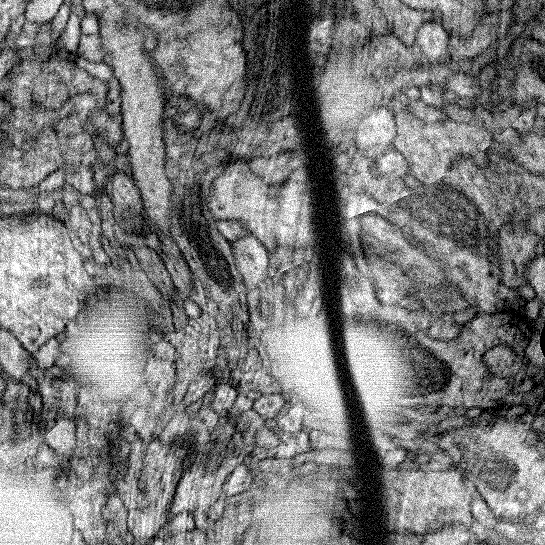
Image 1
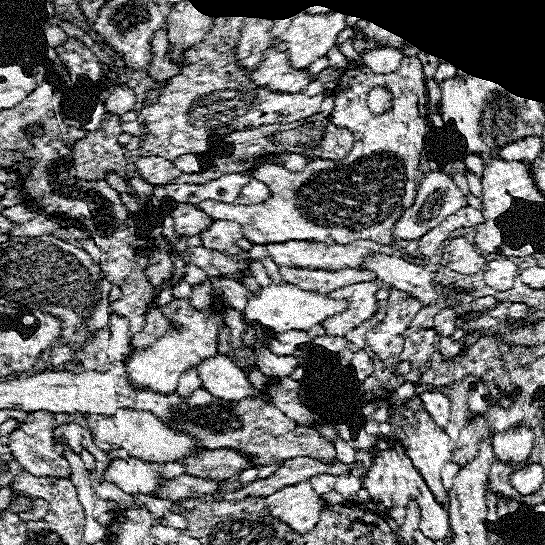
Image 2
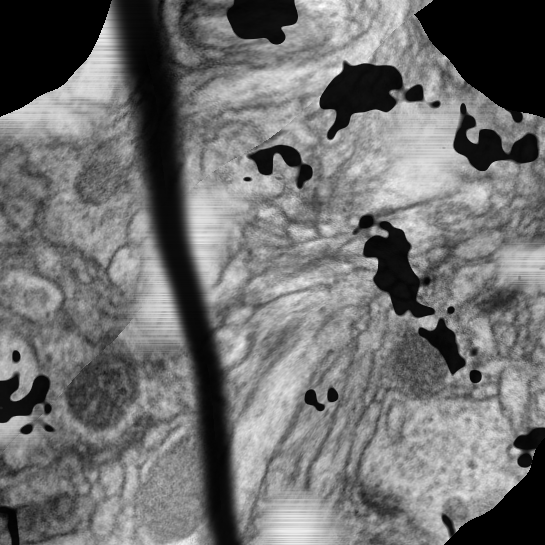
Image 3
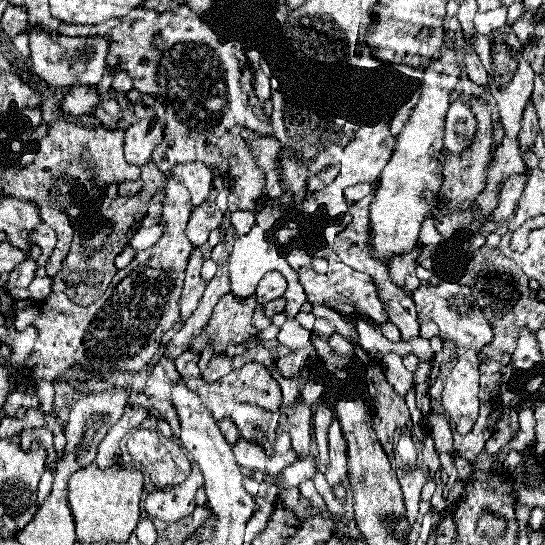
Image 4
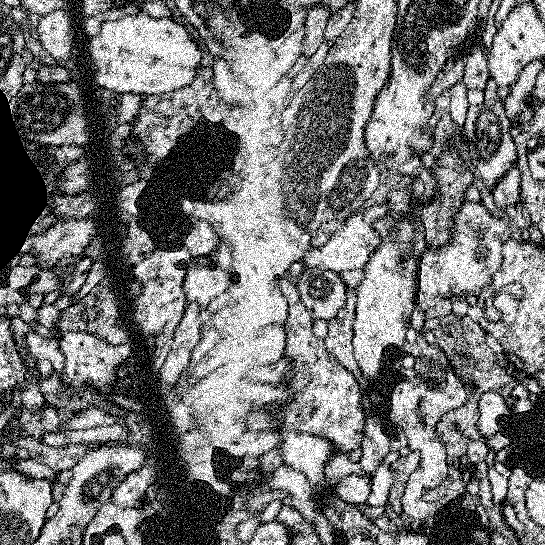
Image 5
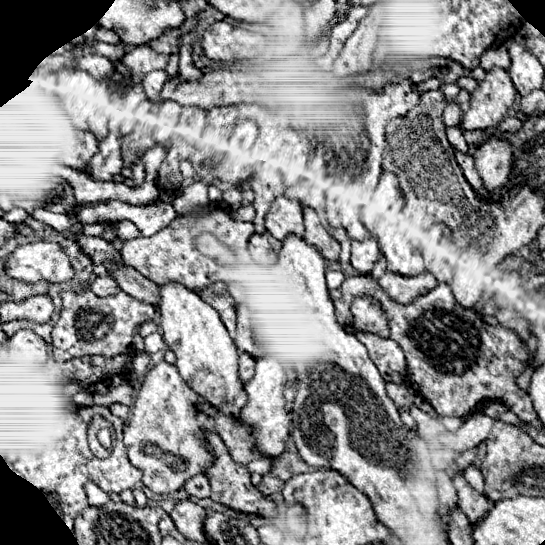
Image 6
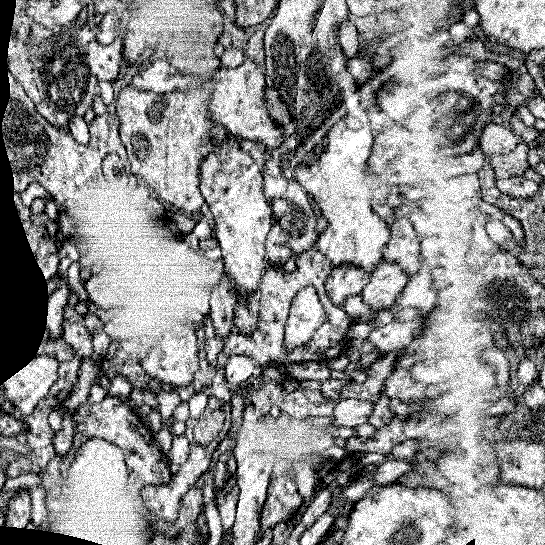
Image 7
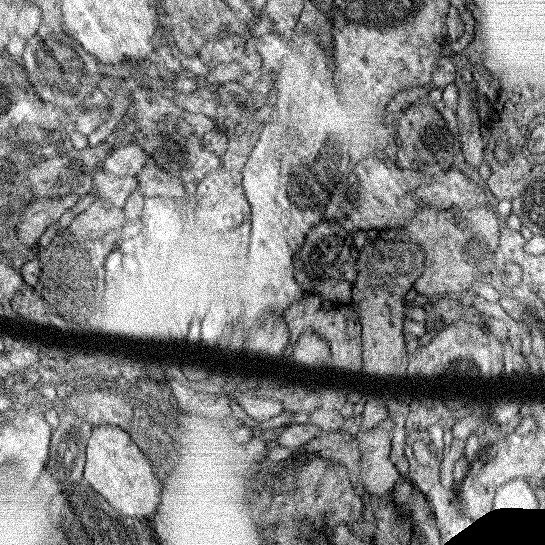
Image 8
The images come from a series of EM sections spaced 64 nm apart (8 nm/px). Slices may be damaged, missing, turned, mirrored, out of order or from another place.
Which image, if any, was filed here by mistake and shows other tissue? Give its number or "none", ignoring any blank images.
none

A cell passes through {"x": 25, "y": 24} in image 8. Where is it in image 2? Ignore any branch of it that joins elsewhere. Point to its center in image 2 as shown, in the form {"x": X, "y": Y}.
{"x": 54, "y": 35}

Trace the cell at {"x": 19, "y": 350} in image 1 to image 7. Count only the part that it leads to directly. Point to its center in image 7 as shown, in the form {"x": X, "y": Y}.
{"x": 73, "y": 332}

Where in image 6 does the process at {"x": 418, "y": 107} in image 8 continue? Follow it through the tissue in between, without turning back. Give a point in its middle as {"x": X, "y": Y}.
{"x": 229, "y": 483}

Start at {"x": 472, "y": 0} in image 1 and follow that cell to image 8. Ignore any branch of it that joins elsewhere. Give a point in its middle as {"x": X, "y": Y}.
{"x": 106, "y": 13}

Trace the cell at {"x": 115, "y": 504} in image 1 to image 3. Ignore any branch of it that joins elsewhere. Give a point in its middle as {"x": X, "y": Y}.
{"x": 529, "y": 184}

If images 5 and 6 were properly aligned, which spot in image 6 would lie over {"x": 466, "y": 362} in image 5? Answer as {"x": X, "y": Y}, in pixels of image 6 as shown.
{"x": 83, "y": 362}

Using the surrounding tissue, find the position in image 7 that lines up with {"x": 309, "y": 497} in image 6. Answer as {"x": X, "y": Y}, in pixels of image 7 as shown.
{"x": 244, "y": 8}

